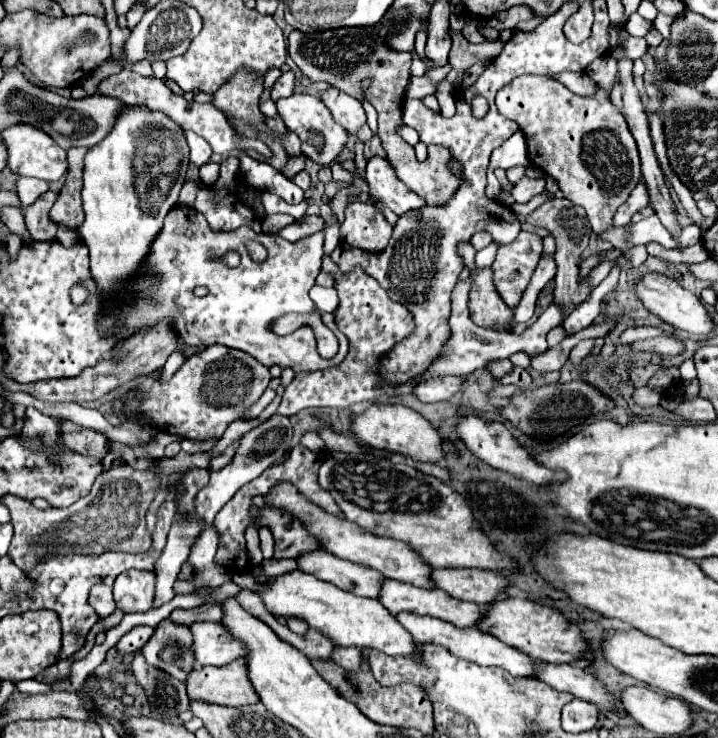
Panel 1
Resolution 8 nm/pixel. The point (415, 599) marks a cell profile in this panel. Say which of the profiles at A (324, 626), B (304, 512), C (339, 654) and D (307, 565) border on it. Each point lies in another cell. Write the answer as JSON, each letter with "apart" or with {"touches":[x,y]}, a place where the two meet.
{"A":{"touches":[386,607]},"B":{"touches":[409,583]},"C":"apart","D":{"touches":[380,588]}}

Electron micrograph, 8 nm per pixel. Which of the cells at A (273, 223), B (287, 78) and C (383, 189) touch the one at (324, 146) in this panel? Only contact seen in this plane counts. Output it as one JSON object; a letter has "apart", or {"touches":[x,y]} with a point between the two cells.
{"A":"apart","B":{"touches":[285,97]},"C":"apart"}

